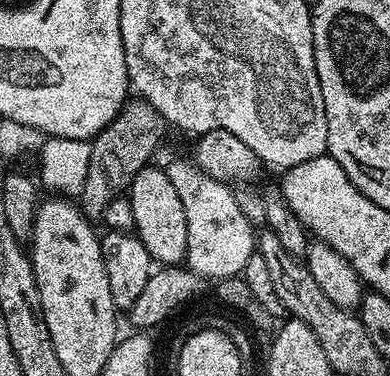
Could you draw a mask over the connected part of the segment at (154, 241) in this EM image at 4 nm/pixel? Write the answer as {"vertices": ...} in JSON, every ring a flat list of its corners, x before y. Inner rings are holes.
{"vertices":[[146,167,134,175,126,196,130,199,130,207,134,207,135,234,152,256,153,262,164,267,176,267,188,255,188,220,182,207,182,199,178,199,178,191,174,191,174,183,170,183,167,172,163,168]]}

